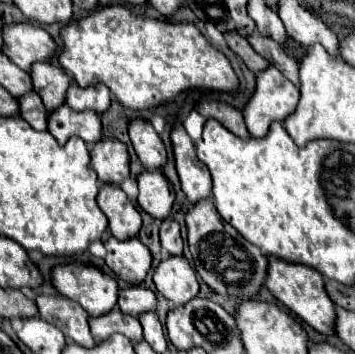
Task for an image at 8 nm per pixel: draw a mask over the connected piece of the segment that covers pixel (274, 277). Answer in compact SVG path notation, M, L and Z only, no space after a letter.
M267 257L269 267L267 267L267 277L265 277L265 285L267 289L287 307L291 309L297 317L301 317L305 323L309 323L313 329L321 331L323 335L331 335L335 333L335 303L331 303L327 299L327 291L323 287L323 277L307 267L307 265L295 265L295 263L287 263L283 259L277 257Z

